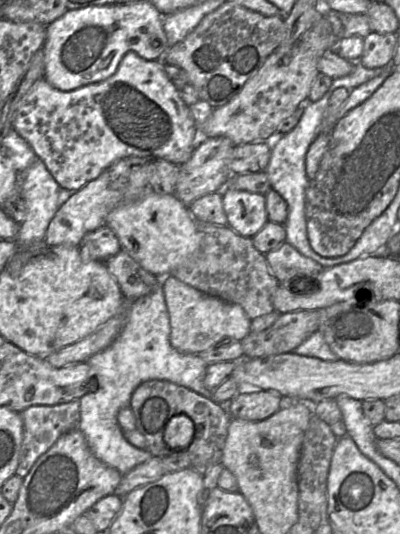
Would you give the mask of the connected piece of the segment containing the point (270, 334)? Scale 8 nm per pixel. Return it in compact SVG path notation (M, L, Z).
M320 311L284 313L268 329L250 332L240 341L244 358L259 358L293 352L319 330Z

